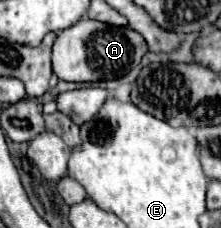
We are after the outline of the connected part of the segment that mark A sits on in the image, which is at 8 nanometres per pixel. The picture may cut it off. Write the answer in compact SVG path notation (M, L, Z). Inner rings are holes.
M83 18L71 28L57 32L57 40L53 44L53 72L59 80L67 82L97 82L125 76L131 68L135 68L141 58L149 52L147 42L141 34L131 28L113 28L109 24ZM87 42L89 42L89 58L87 58Z

